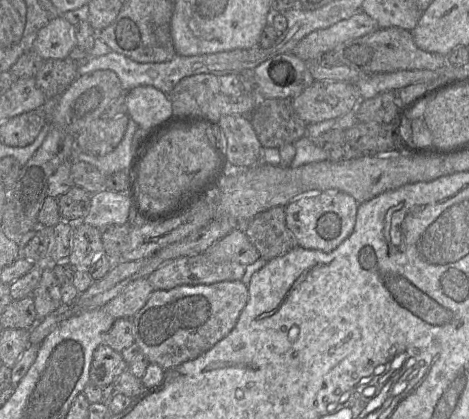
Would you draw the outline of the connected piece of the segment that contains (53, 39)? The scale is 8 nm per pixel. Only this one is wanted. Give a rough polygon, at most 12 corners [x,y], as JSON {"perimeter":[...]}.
{"perimeter":[[60,16],[39,30],[32,49],[64,60],[76,46],[74,26]]}

